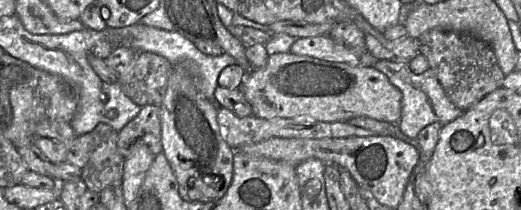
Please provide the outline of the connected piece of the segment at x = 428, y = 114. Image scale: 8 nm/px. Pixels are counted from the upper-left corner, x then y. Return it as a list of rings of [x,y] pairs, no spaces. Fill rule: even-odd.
[[[378,60],[374,67],[385,74],[389,81],[402,93],[402,114],[398,123],[400,130],[412,139],[416,139],[419,132],[432,123],[445,125],[462,115],[460,110],[449,99],[442,88],[435,71],[431,68],[422,74],[414,74],[407,63],[397,63],[389,60]]]

